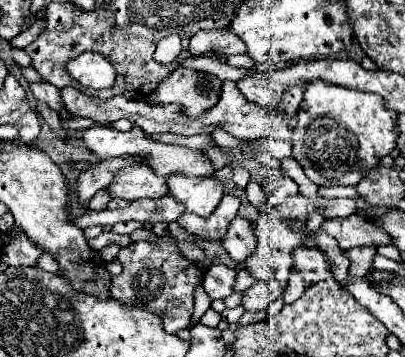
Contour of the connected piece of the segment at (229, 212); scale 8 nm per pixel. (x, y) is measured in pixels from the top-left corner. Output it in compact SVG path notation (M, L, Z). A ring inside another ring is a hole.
M225 195L219 207L209 217L199 217L195 213L183 213L177 223L191 235L197 235L209 241L221 241L227 233L229 223L237 215L237 209L239 209L239 199L233 195Z

